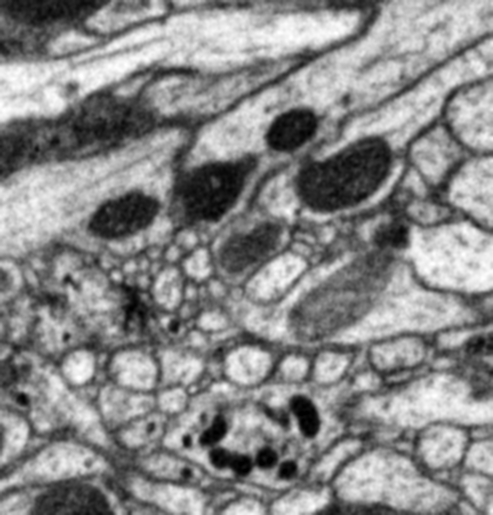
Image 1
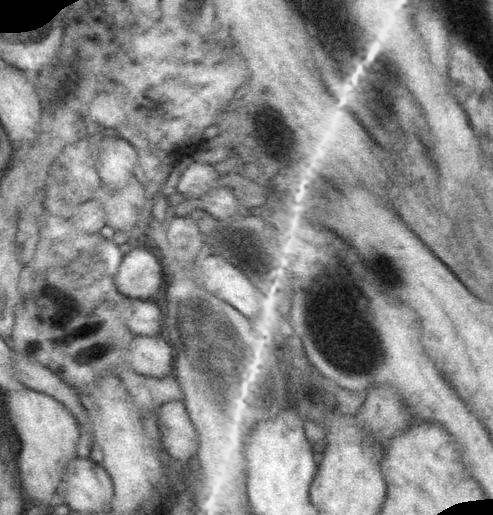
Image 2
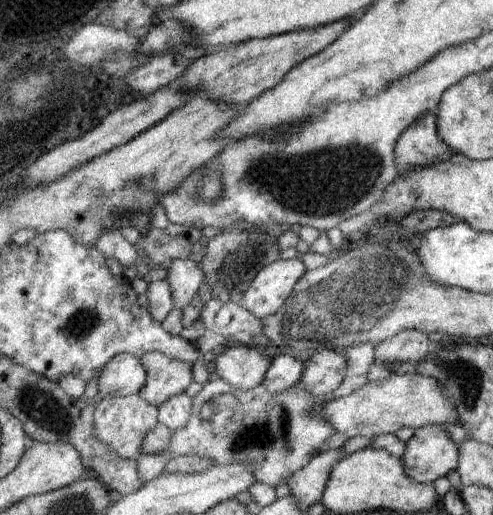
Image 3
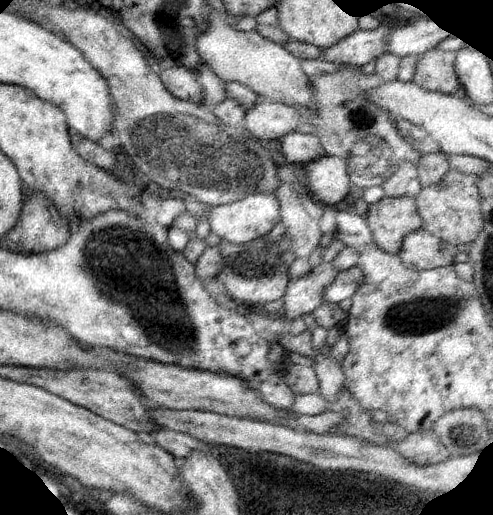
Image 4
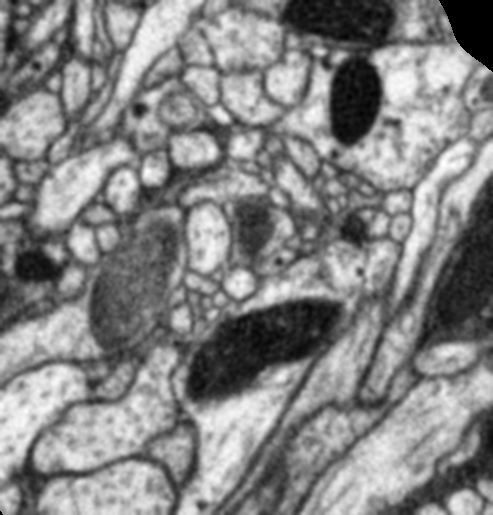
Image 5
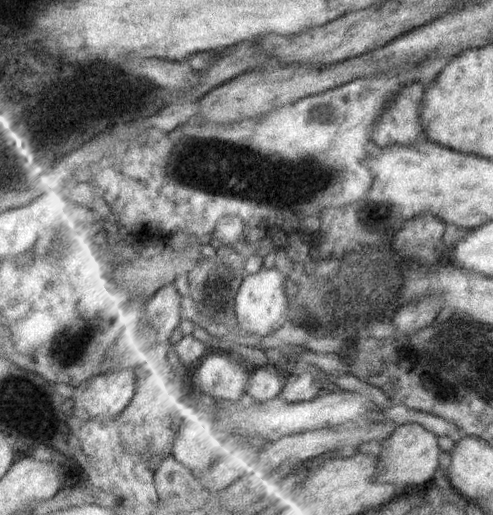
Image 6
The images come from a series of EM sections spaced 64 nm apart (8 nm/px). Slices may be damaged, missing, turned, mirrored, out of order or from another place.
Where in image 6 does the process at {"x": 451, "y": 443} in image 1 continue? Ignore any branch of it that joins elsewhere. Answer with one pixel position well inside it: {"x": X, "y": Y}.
{"x": 409, "y": 457}

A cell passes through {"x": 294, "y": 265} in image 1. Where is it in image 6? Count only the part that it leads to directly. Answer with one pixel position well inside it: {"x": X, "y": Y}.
{"x": 260, "y": 305}

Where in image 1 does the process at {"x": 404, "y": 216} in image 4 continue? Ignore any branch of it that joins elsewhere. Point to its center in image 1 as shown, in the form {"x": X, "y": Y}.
{"x": 180, "y": 367}

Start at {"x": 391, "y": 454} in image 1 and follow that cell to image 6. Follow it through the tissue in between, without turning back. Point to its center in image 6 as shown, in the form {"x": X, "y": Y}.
{"x": 337, "y": 488}

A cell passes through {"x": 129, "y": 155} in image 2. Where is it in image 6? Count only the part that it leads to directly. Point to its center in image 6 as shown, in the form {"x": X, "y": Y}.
{"x": 102, "y": 398}

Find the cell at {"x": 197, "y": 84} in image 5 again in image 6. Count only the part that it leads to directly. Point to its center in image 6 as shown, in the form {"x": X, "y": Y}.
{"x": 196, "y": 450}

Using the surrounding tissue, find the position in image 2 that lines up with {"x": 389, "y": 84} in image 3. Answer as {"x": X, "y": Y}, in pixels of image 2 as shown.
{"x": 443, "y": 360}

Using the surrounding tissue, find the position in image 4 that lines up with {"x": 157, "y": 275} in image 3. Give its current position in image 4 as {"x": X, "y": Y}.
{"x": 316, "y": 311}

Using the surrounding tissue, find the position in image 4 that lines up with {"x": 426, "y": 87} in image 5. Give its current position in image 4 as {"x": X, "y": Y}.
{"x": 455, "y": 374}

